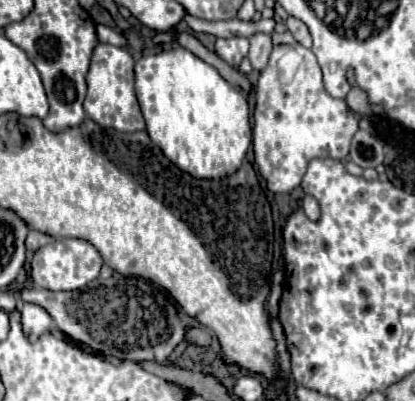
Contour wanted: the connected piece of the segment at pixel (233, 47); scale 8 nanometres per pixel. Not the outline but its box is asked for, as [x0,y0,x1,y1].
[214,36,250,68]

